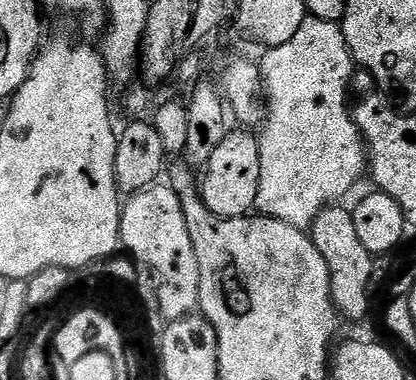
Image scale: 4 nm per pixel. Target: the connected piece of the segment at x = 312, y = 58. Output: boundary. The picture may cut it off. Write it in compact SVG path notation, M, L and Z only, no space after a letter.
M307 17L306 22L302 23L300 30L296 32L296 36L286 44L280 47L272 47L267 49L262 55L260 61L260 69L262 71L262 81L264 83L264 97L266 100L266 120L260 130L258 138L258 147L260 148L260 192L258 193L258 205L256 207L259 215L267 218L275 218L284 224L294 226L303 232L309 231L314 225L316 216L320 216L320 212L331 204L338 204L343 201L342 197L357 184L368 170L368 151L366 143L363 139L361 130L354 123L351 107L346 107L346 89L350 86L350 77L356 71L356 63L350 55L350 49L346 43L346 37L342 31L341 25L337 22L329 22L328 20L320 20L319 18Z

